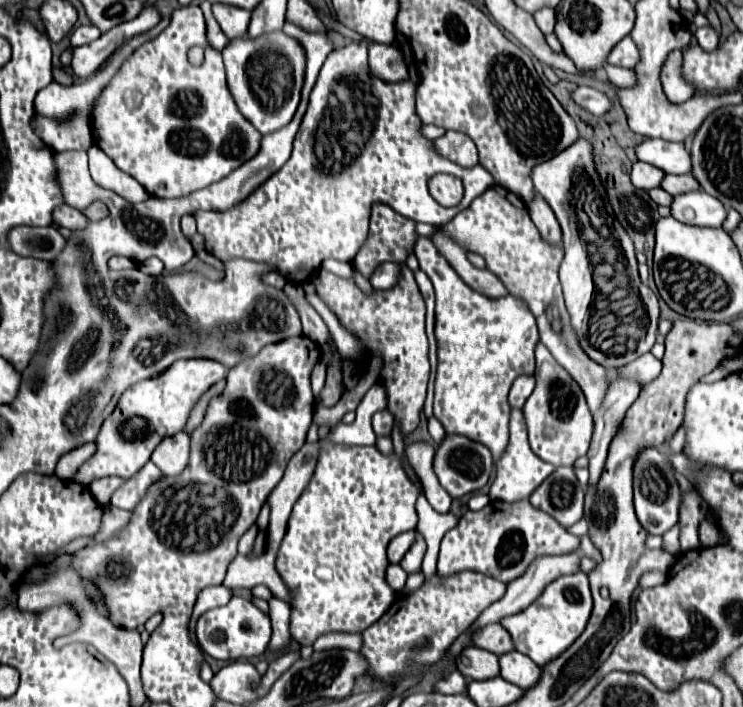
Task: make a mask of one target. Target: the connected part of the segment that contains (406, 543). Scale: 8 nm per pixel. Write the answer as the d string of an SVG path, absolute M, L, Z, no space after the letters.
M403 532L399 536L395 536L387 548L387 556L389 556L389 562L391 564L397 564L401 562L401 558L405 556L405 552L409 550L409 546L413 544L413 538L415 538L415 532Z

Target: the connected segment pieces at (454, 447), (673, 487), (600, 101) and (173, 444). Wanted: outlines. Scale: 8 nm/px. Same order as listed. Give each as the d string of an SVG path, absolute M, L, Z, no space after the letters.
M447 434L443 438L443 442L439 444L439 448L435 452L435 458L433 458L433 470L439 478L439 484L453 498L459 498L463 494L481 490L489 480L491 468L493 468L493 460L491 460L489 448L485 448L485 446L465 438L465 436L459 436L459 434Z
M649 448L639 454L639 458L635 462L633 488L635 488L635 514L637 514L637 520L643 526L643 530L647 530L647 534L663 536L667 530L671 530L677 524L681 490L679 490L677 480L673 478L667 458L657 448Z
M579 86L577 90L571 92L571 98L577 106L591 112L593 116L603 116L611 108L609 98L605 94L601 94L599 90L589 88L589 86Z
M177 432L171 438L163 438L159 446L153 450L151 460L165 476L181 474L187 466L189 458L189 436L185 432Z

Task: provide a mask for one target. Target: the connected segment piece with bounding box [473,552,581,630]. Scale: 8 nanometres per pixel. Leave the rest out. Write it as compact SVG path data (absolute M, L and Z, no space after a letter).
M577 552L559 554L559 556L539 556L539 558L535 558L519 578L515 578L513 582L507 584L505 596L503 596L501 600L493 602L493 604L477 618L473 630L475 630L475 628L481 628L481 626L487 626L487 624L493 624L493 622L499 622L499 620L505 618L505 616L511 616L511 614L515 614L515 612L525 610L535 598L541 596L541 592L543 592L553 580L557 580L559 576L567 576L567 574L579 572L579 562L581 562L581 558L579 558Z

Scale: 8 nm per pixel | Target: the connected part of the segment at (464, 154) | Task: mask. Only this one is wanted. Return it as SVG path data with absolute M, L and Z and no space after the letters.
M447 132L445 136L437 138L435 150L463 168L473 168L479 164L479 156L473 140L461 132Z

